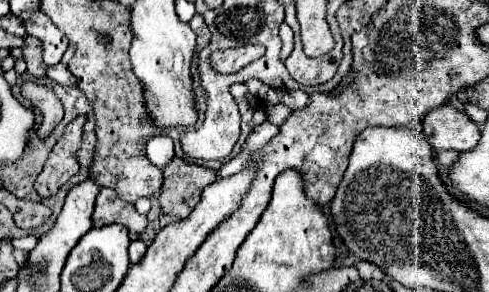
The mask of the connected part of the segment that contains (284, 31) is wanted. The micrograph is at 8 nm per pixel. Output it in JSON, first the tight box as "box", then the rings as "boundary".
{"box":[279,22,294,62],"boundary":[[[283,22],[279,28],[279,35],[283,44],[280,57],[284,62],[293,50],[294,33],[289,25],[287,25],[286,22]]]}

